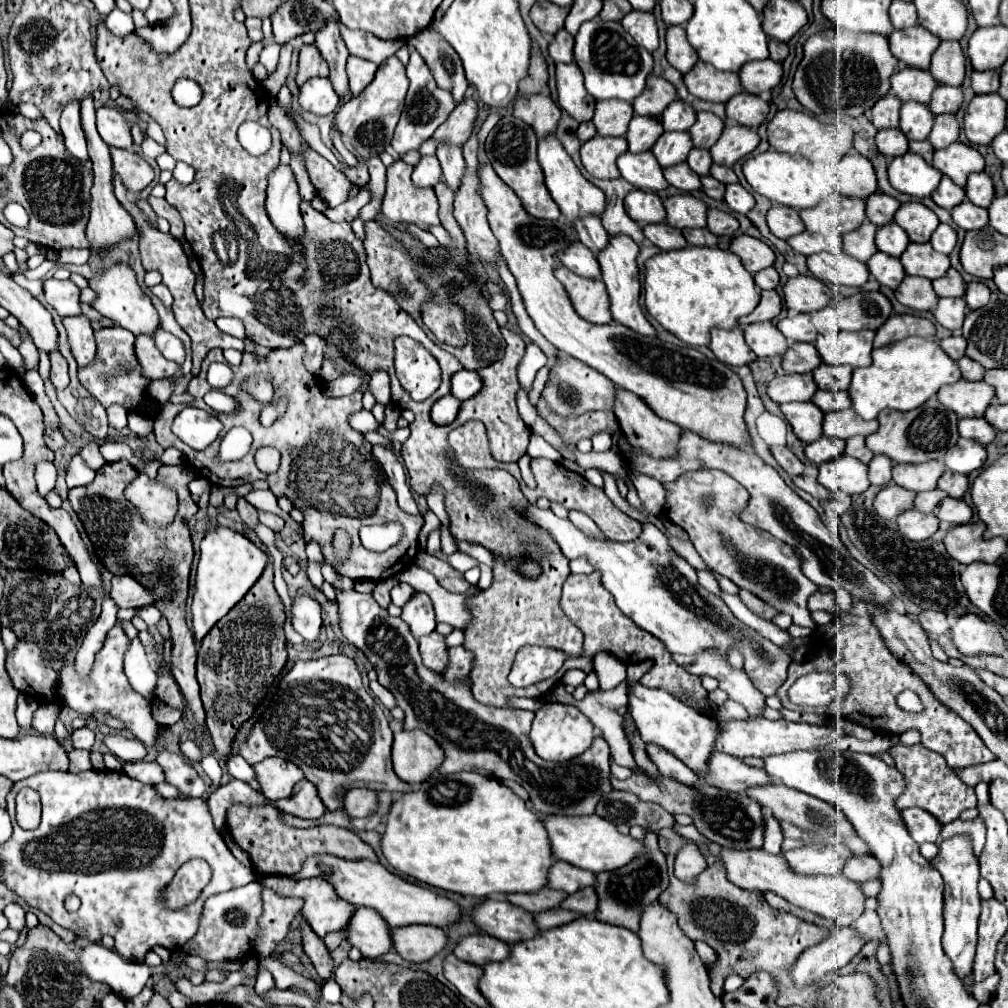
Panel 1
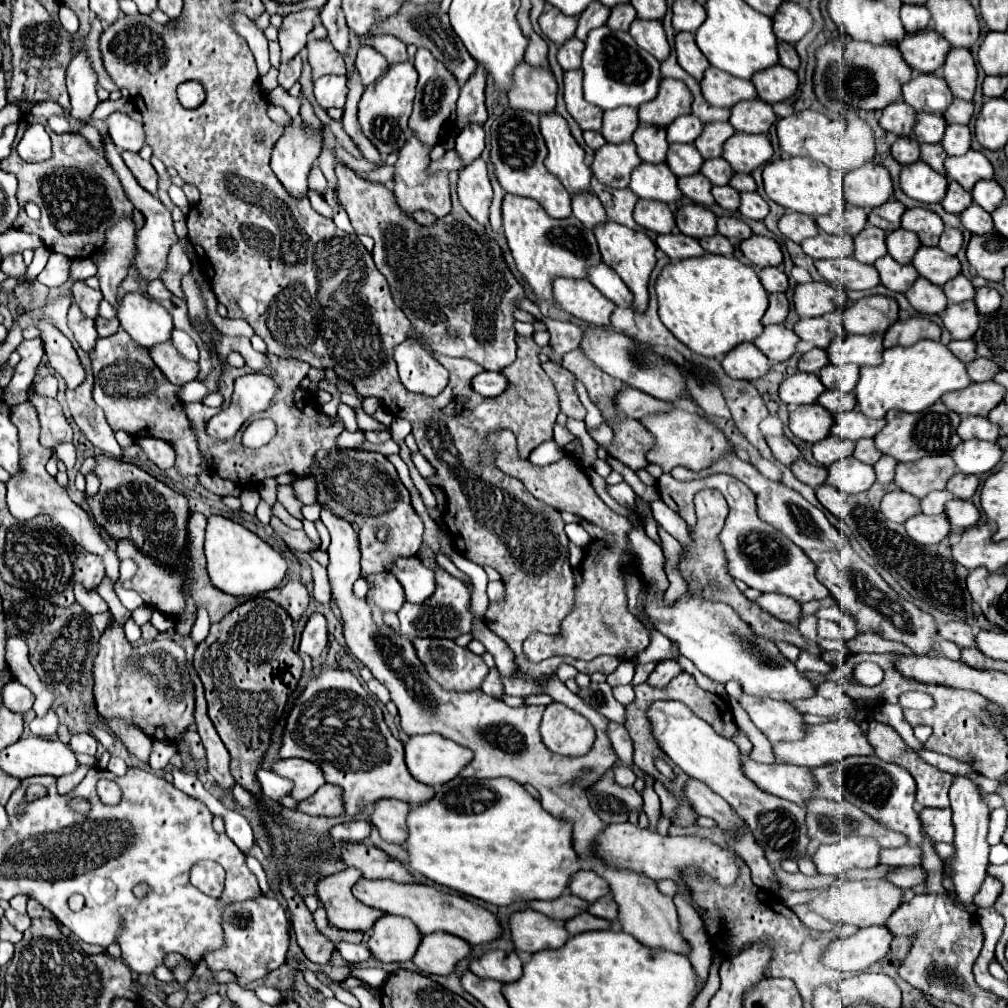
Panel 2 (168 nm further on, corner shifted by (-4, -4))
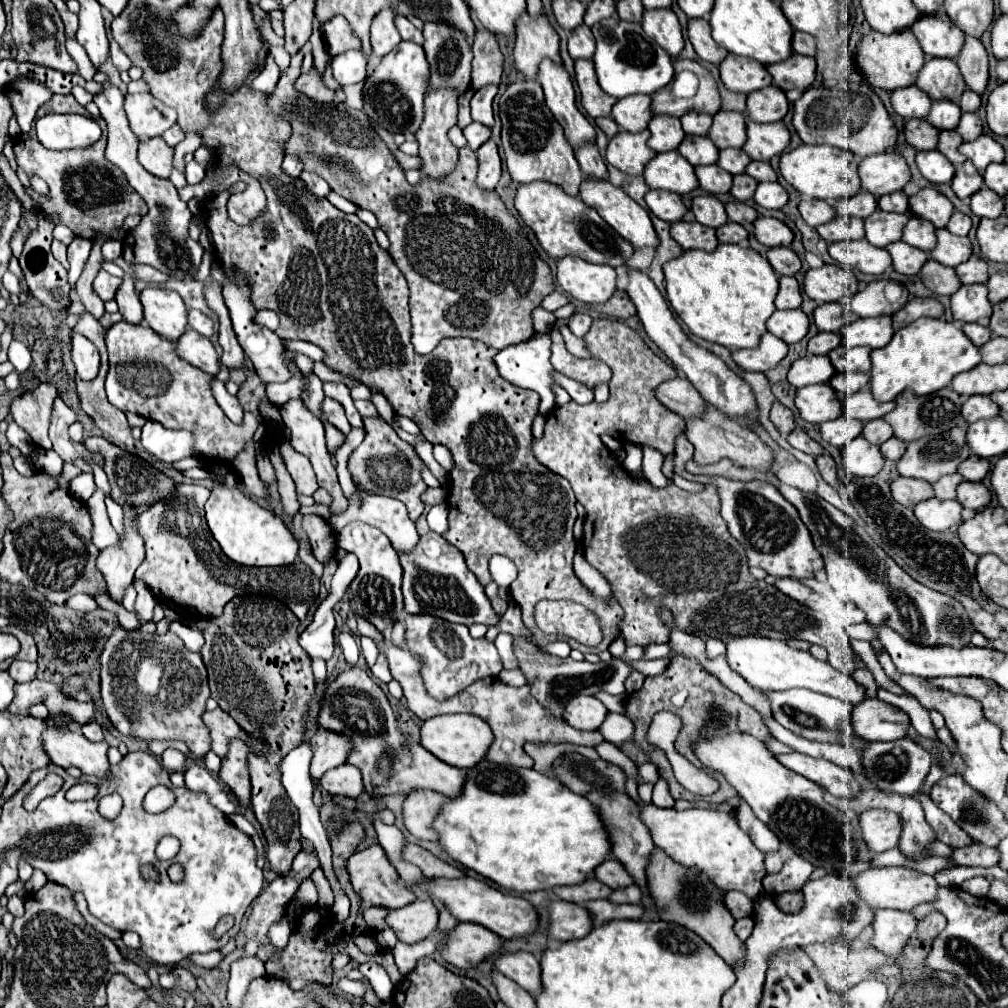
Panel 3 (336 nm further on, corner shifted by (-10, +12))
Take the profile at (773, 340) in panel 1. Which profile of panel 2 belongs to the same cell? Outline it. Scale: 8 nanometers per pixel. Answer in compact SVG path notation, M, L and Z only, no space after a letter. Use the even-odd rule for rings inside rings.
M782 324L766 326L764 332L754 340L754 346L770 360L770 362L784 362L794 354L794 346L798 336L784 328Z

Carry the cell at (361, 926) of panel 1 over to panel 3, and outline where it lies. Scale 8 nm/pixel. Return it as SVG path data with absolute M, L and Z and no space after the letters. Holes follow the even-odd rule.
M416 900L404 908L390 910L386 922L396 932L398 940L414 944L436 932L438 910L432 900Z

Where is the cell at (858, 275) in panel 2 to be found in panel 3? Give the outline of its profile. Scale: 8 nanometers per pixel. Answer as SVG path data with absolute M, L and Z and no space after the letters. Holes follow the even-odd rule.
M868 240L834 242L828 246L828 254L842 266L866 274L882 274L892 264L886 248L876 248Z

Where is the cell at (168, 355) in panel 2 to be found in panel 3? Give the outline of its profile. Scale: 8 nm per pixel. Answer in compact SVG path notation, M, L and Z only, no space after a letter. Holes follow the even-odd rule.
M186 328L186 332L180 336L180 340L176 342L176 352L180 358L206 374L216 376L220 372L220 358L214 344L210 342L210 338L194 332L192 328Z

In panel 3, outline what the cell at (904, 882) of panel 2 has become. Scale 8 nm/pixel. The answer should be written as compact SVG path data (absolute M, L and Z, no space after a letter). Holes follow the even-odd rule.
M974 842L970 846L956 848L950 858L958 866L982 866L982 868L990 868L990 866L996 866L1000 862L1000 852L998 852L998 848L990 848L990 846Z

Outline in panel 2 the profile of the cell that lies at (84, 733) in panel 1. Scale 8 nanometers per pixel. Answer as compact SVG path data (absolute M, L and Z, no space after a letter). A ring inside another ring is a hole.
M76 734L70 740L70 748L74 752L84 752L84 754L90 754L90 756L96 756L96 744L98 742L92 734Z

